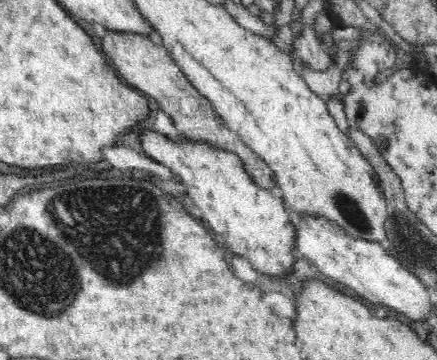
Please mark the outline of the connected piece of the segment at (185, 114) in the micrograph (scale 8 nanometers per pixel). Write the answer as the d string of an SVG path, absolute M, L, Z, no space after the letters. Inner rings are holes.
M107 30L105 36L96 39L103 54L111 58L115 70L126 79L127 84L146 97L157 101L159 107L170 116L173 124L191 141L205 141L211 147L221 148L237 155L248 175L261 187L277 191L277 180L270 166L253 152L241 137L232 131L215 113L212 104L189 82L183 71L170 58L166 48L154 38L141 34L126 34Z

